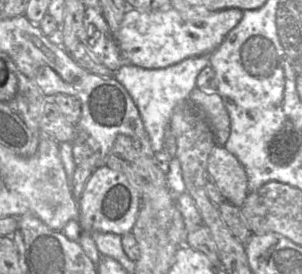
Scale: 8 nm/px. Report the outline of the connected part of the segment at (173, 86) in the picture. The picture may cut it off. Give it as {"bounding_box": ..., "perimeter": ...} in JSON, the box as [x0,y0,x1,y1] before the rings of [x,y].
{"bounding_box":[114,55,209,151],"perimeter":[[[199,55],[182,60],[166,68],[148,69],[125,64],[114,73],[114,79],[121,83],[137,106],[152,150],[164,151],[164,139],[167,124],[174,108],[189,99],[196,88],[198,74],[209,66],[209,55]]]}

